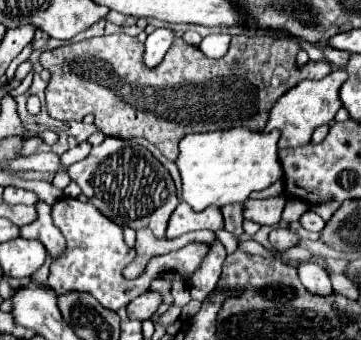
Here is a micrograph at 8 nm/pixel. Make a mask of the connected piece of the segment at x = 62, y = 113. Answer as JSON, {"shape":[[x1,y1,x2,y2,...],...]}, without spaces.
{"shape":[[127,34,99,36,75,44,65,44,41,56,41,64,51,72,47,86,47,112,55,120,77,120,81,122,87,114,95,116,95,126,105,136,135,138,143,136,155,144,169,160,177,160,179,142,183,136,193,132,225,130,235,126,247,126,251,130,263,130,275,102,301,80,321,80,331,74,329,62,307,62,303,68,295,66,299,52,297,42,291,38,275,40,271,36,241,34,231,38,229,52,223,58,207,58,199,48,189,46,183,38,175,38,167,50,163,62,157,68,147,68,143,60,143,44]]}

